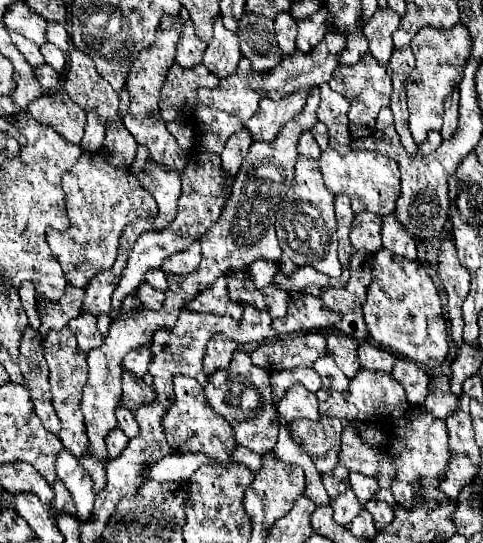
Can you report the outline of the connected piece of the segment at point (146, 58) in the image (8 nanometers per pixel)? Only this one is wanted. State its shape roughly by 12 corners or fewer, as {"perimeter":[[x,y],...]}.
{"perimeter":[[183,22],[161,32],[131,62],[125,128],[149,154],[183,172],[187,154],[167,132],[159,96]]}

